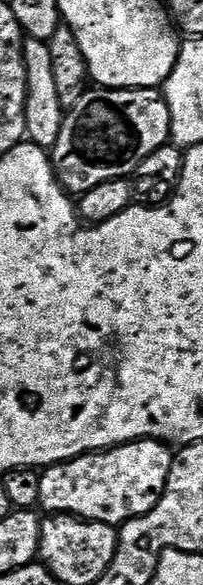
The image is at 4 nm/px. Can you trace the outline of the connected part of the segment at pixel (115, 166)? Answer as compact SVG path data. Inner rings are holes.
M94 86L68 109L60 126L60 138L52 149L54 175L61 187L63 184L73 194L81 194L100 182L133 177L136 166L169 140L170 111L158 88Z

